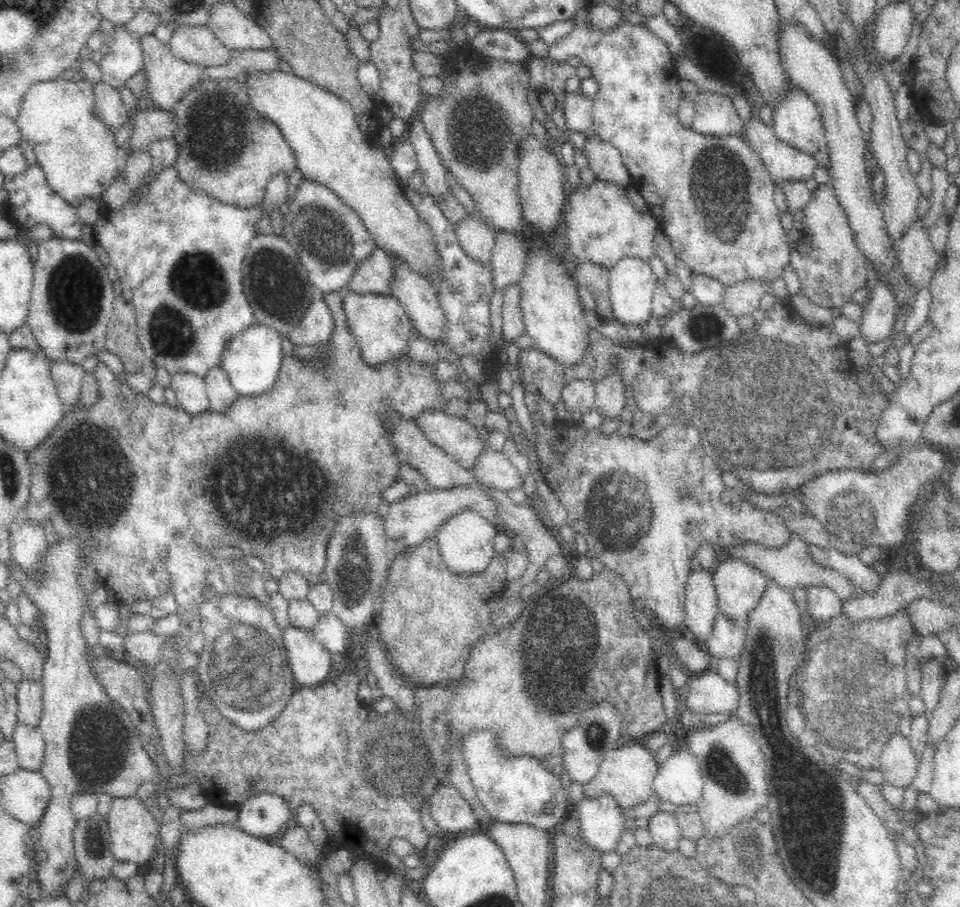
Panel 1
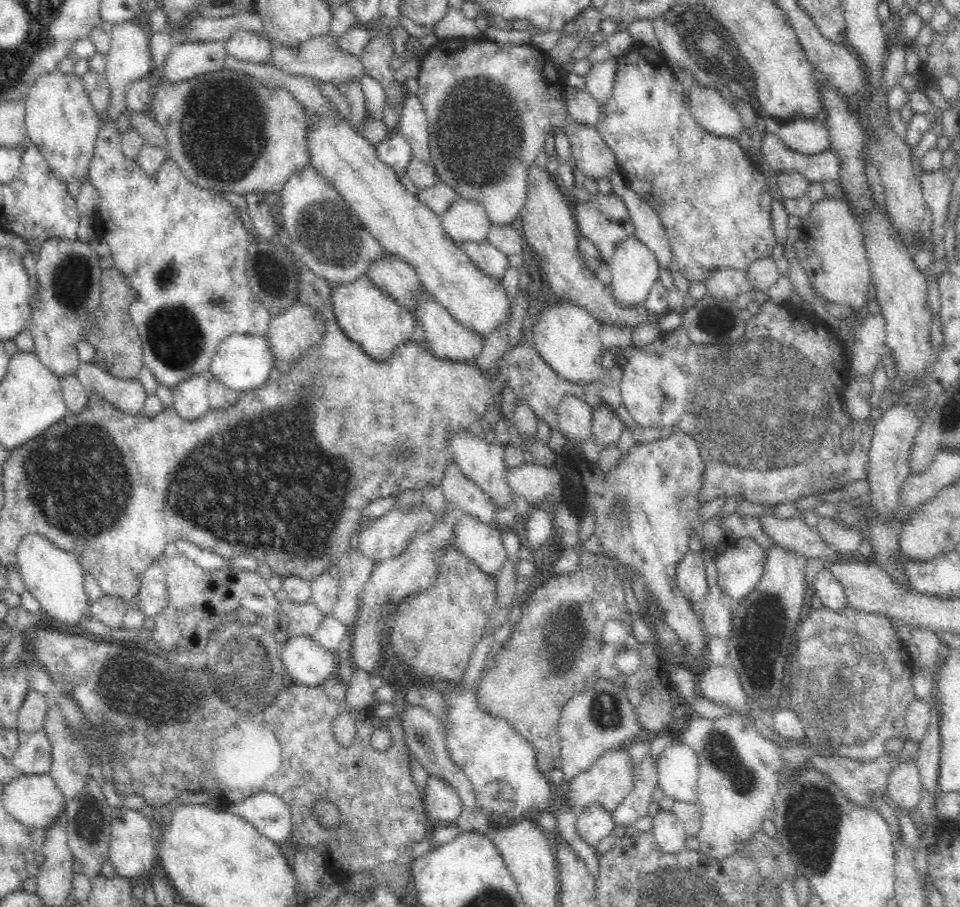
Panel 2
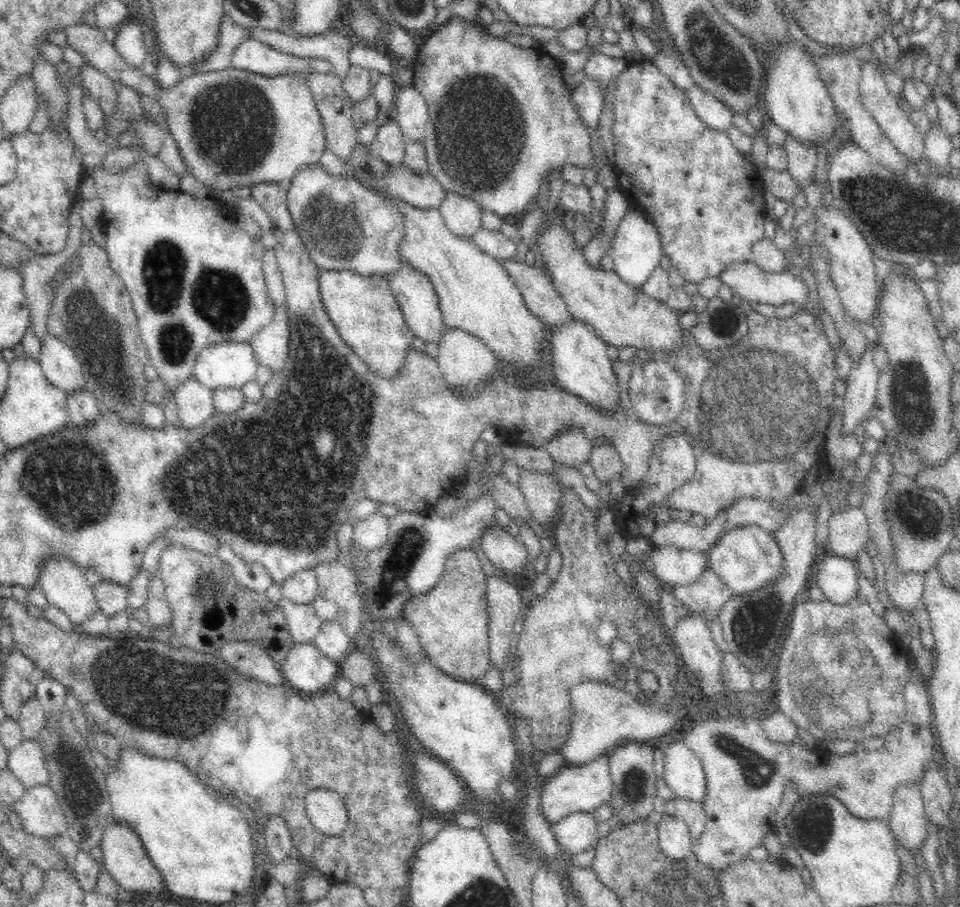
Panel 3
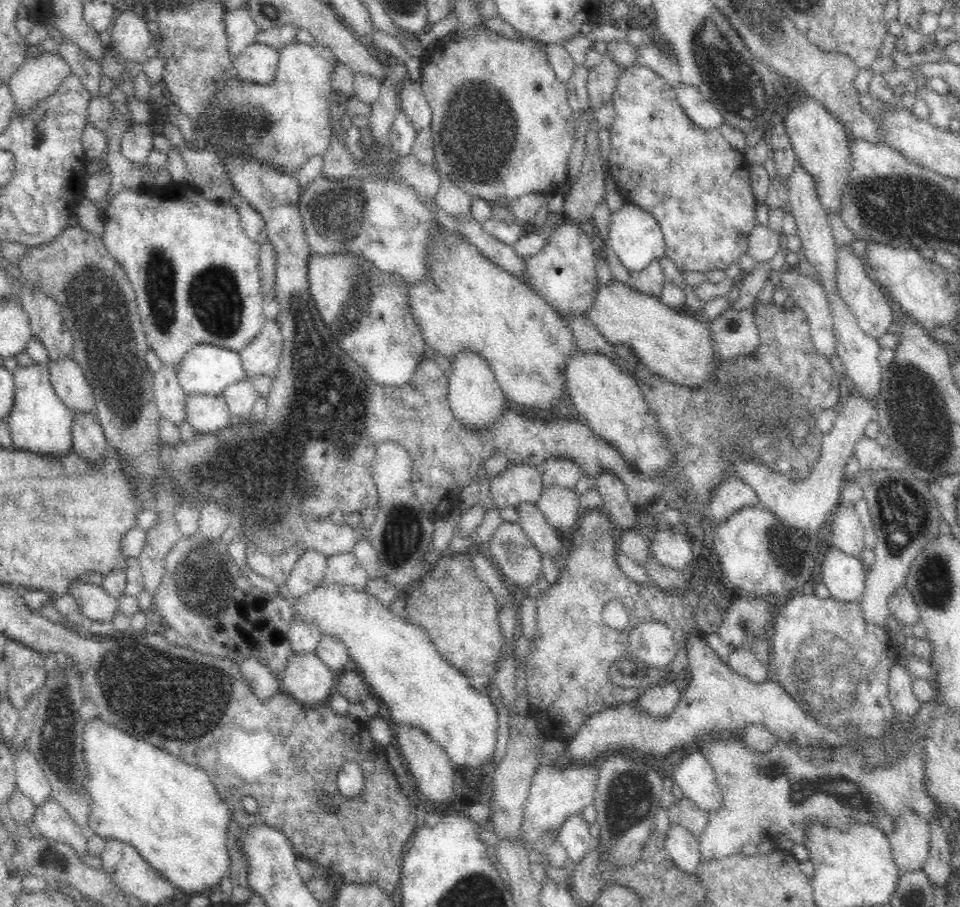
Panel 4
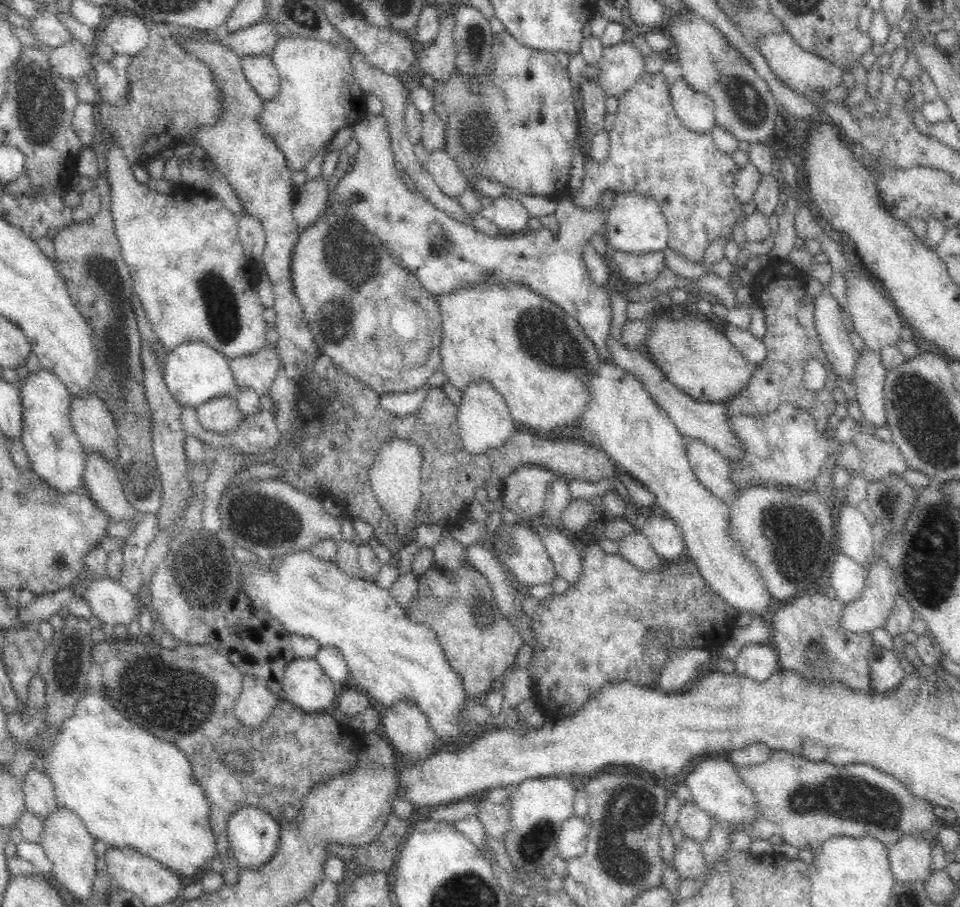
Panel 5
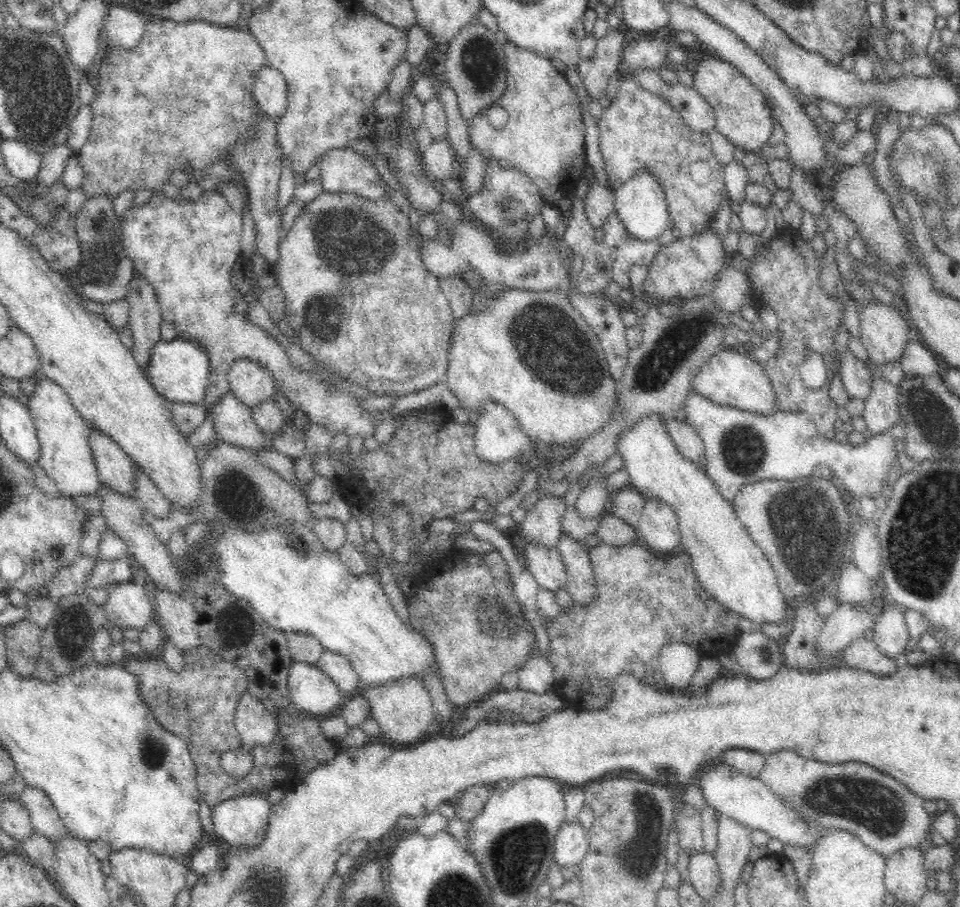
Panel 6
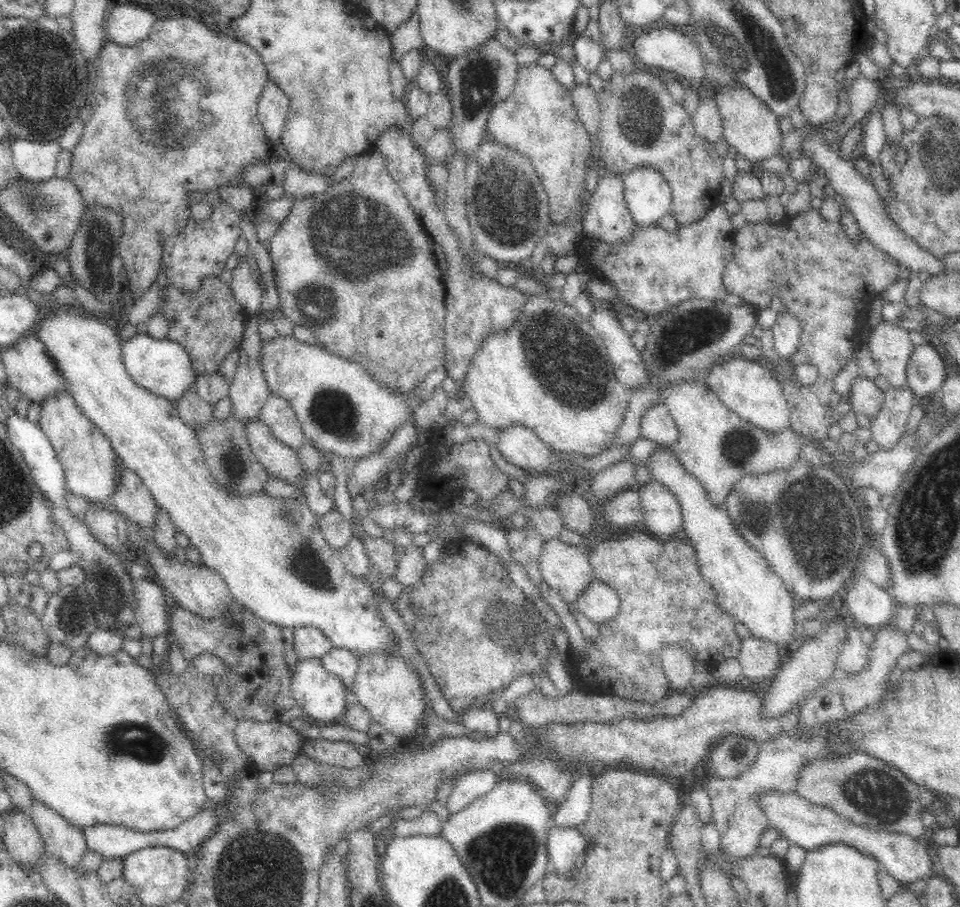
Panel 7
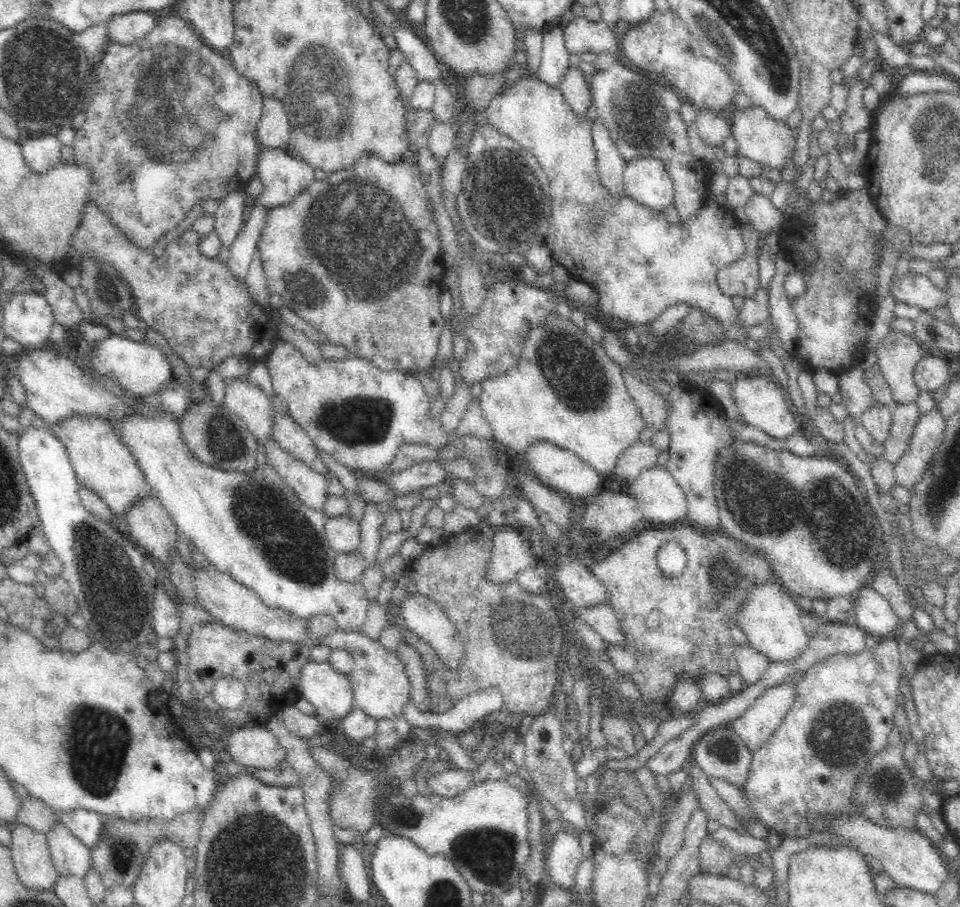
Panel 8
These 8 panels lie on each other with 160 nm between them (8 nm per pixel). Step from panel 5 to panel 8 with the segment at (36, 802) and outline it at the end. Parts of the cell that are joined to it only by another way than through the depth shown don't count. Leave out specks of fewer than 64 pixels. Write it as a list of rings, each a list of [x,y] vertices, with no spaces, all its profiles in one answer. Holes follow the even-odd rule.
[[[58,818],[46,833],[46,839],[57,873],[84,877],[90,866],[91,852]]]

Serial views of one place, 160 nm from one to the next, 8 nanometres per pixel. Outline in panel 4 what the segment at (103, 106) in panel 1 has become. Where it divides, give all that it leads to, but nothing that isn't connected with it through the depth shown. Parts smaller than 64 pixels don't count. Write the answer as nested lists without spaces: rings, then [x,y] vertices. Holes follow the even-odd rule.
[[[170,181],[167,184],[143,186],[138,190],[121,190],[116,196],[111,196],[109,205],[102,211],[102,223],[104,223],[103,243],[110,257],[120,264],[130,285],[132,286],[137,300],[138,313],[140,314],[141,326],[146,335],[147,346],[152,350],[162,365],[174,369],[177,372],[185,360],[186,354],[202,344],[210,344],[219,348],[226,348],[240,353],[264,327],[266,316],[262,310],[265,298],[262,291],[261,274],[261,243],[254,242],[247,237],[246,231],[242,228],[239,219],[239,211],[227,204],[218,205],[215,201],[206,200],[201,194],[198,186],[190,181],[180,183]]]

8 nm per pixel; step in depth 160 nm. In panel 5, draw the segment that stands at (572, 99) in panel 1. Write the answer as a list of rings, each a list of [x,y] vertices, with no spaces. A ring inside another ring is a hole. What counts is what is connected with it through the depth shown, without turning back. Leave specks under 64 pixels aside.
[[[629,42],[605,48],[597,67],[598,79],[606,98],[612,96],[618,99],[644,73],[642,54]]]

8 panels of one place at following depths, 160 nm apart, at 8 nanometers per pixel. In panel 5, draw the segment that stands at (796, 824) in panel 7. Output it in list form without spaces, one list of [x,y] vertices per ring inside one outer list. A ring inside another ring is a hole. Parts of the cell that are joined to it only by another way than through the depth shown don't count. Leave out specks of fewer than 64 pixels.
[[[722,757],[704,759],[686,775],[684,784],[689,789],[690,802],[713,819],[728,823],[752,823],[755,820],[757,805],[754,794],[746,787],[730,761]]]

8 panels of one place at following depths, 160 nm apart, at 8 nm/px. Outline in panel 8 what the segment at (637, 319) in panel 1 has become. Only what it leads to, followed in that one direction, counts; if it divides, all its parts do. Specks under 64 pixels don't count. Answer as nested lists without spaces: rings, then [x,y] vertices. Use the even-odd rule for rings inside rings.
[[[640,157],[627,163],[623,185],[628,198],[644,208],[662,212],[673,204],[672,181],[656,157]]]

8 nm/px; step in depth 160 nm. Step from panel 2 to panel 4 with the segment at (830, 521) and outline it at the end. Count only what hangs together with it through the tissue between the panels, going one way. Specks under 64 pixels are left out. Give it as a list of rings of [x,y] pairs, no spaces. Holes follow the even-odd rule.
[[[837,504],[830,523],[832,534],[828,546],[840,549],[851,557],[859,557],[864,550],[864,528],[856,514],[854,504]]]

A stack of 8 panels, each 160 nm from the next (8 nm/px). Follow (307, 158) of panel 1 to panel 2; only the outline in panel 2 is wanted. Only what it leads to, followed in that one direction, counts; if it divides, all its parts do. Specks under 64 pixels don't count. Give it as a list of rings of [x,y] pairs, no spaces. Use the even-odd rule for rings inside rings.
[[[328,100],[328,106],[322,114],[307,112],[305,107],[304,111],[308,145],[306,149],[310,155],[310,165],[314,167],[314,171],[318,171],[324,183],[334,186],[354,214],[358,215],[362,225],[372,233],[382,250],[386,252],[370,264],[364,272],[364,278],[368,278],[382,293],[389,295],[400,307],[412,314],[416,313],[419,295],[426,290],[459,324],[482,337],[490,335],[509,314],[509,298],[501,280],[489,278],[462,253],[462,249],[454,245],[454,241],[443,229],[441,217],[435,215],[426,204],[402,185],[394,169],[378,158],[375,144],[368,142],[351,121],[342,116],[336,105]]]

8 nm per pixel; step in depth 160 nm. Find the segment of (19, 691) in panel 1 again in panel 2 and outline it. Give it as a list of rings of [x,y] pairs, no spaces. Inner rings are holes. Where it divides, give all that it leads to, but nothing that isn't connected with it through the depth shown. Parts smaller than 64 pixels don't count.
[[[29,689],[19,710],[16,729],[30,733],[44,728],[47,701],[47,694]]]

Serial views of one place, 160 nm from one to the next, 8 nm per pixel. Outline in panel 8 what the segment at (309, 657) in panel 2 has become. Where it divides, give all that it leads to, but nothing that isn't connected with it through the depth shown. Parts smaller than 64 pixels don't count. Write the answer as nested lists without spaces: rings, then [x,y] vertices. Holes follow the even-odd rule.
[[[311,660],[300,672],[299,696],[314,707],[315,715],[325,723],[338,724],[350,712],[353,706],[353,690],[348,676],[334,671],[330,663]]]

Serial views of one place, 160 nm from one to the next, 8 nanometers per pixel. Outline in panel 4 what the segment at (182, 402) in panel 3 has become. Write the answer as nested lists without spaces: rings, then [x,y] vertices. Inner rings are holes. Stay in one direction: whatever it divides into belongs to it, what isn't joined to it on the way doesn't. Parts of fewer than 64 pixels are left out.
[[[186,394],[185,422],[198,434],[224,429],[232,418],[222,395]]]

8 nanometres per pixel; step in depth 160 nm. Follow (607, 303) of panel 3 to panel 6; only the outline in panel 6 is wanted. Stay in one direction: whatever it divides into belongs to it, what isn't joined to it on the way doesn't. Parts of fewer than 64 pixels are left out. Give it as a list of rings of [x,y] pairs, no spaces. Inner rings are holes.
[[[720,346],[719,350],[692,374],[690,391],[706,397],[714,404],[746,410],[758,415],[777,412],[774,407],[774,391],[770,387],[770,379],[766,375],[764,366],[751,360],[740,346]]]

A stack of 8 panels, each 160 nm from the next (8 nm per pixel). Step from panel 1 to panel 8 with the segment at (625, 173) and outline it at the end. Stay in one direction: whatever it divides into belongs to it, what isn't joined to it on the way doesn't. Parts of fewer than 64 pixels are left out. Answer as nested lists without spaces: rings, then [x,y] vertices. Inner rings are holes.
[[[533,71],[522,76],[494,97],[486,108],[487,120],[499,133],[515,140],[520,148],[530,151],[542,171],[546,173],[551,196],[551,214],[549,229],[544,245],[551,250],[552,258],[562,264],[568,275],[576,280],[591,285],[599,295],[602,312],[614,321],[625,320],[632,326],[652,323],[674,304],[688,304],[698,307],[718,319],[728,339],[734,343],[745,344],[741,336],[741,327],[737,322],[737,308],[730,297],[721,292],[717,284],[718,271],[729,264],[734,264],[744,254],[744,241],[740,224],[729,209],[716,202],[700,209],[696,217],[696,238],[700,242],[686,240],[686,228],[682,222],[670,225],[664,214],[644,208],[636,201],[624,195],[619,201],[612,199],[602,187],[596,168],[596,153],[593,147],[593,134],[585,116],[578,116],[567,105],[562,91],[558,87],[546,85]]]

